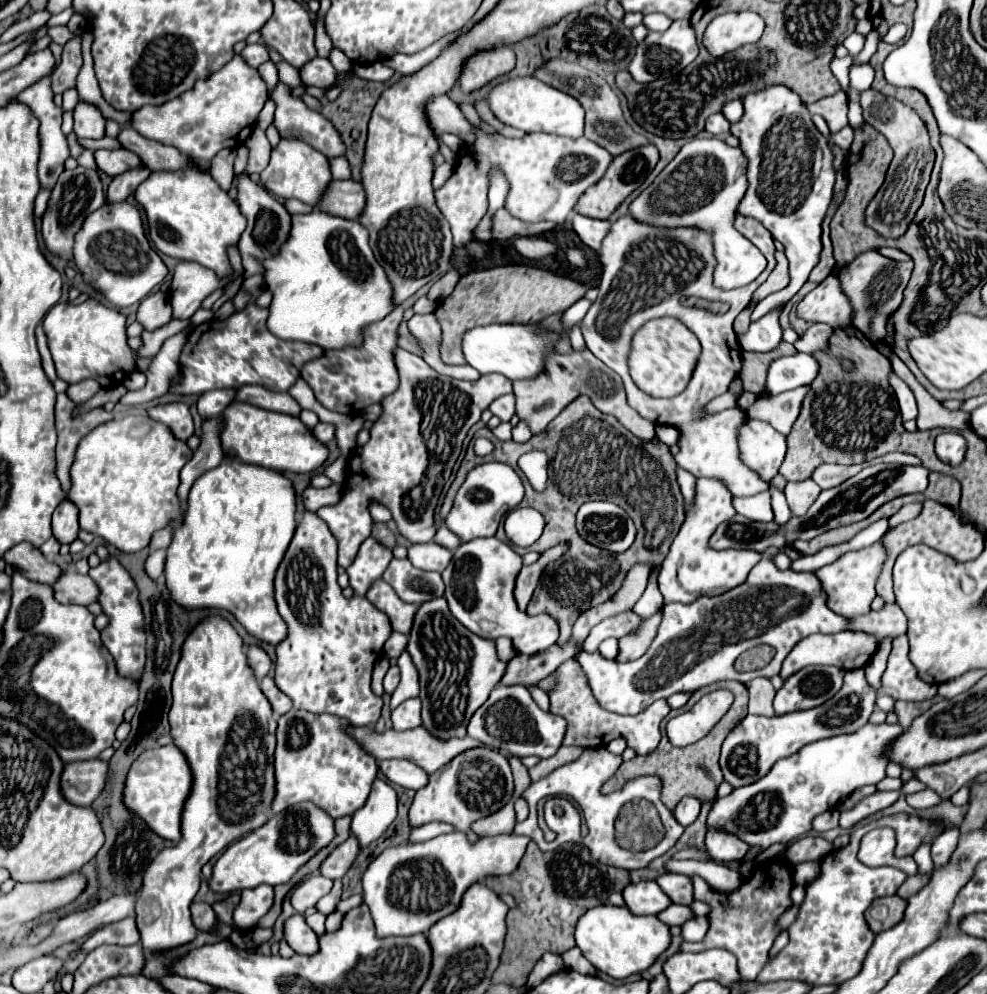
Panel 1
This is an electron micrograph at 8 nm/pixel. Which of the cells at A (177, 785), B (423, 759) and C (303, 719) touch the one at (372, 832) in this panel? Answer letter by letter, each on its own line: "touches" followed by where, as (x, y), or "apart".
A: apart
B: apart
C: touches (366, 800)

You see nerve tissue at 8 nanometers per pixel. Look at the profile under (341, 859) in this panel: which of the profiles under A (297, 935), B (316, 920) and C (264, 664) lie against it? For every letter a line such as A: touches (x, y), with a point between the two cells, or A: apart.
A: apart
B: apart
C: apart

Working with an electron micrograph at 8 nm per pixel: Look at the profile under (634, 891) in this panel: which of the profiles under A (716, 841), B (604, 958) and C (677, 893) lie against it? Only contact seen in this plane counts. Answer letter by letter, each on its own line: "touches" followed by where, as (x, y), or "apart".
A: apart
B: touches (639, 914)
C: touches (664, 892)

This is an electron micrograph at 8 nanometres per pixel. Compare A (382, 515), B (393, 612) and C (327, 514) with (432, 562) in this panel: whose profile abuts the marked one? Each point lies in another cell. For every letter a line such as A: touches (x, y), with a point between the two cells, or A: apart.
A: apart
B: apart
C: touches (420, 543)

